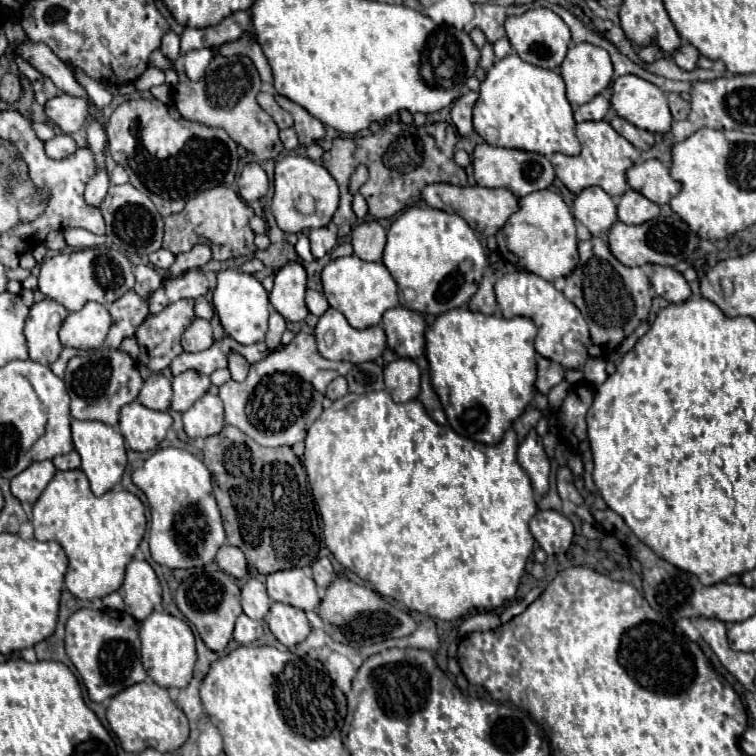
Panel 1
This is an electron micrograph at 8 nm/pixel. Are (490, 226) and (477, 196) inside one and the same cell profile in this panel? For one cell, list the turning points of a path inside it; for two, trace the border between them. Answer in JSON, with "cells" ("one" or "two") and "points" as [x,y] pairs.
{"cells":"one","points":[[487,212]]}

